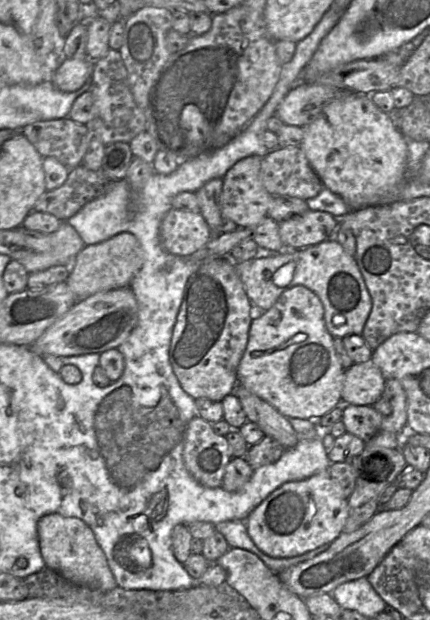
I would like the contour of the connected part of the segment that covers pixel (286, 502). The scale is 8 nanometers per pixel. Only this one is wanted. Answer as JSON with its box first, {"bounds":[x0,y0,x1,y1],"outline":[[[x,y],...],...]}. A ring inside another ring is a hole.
{"bounds":[245,468,348,558],"outline":[[[328,468],[307,479],[284,483],[250,513],[245,523],[259,550],[273,558],[290,558],[331,544],[343,532],[348,512],[348,499],[340,495]]]}

